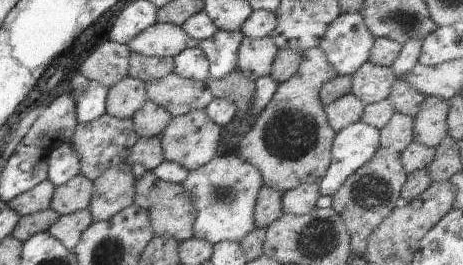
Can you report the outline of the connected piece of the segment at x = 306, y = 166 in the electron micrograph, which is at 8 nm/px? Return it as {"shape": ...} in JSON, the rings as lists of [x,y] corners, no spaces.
{"shape":[[[321,48],[305,49],[299,54],[302,60],[297,72],[279,84],[275,96],[236,145],[236,154],[259,170],[263,184],[283,192],[300,184],[320,184],[331,165],[331,146],[337,134],[320,102],[320,90],[338,74]]]}

